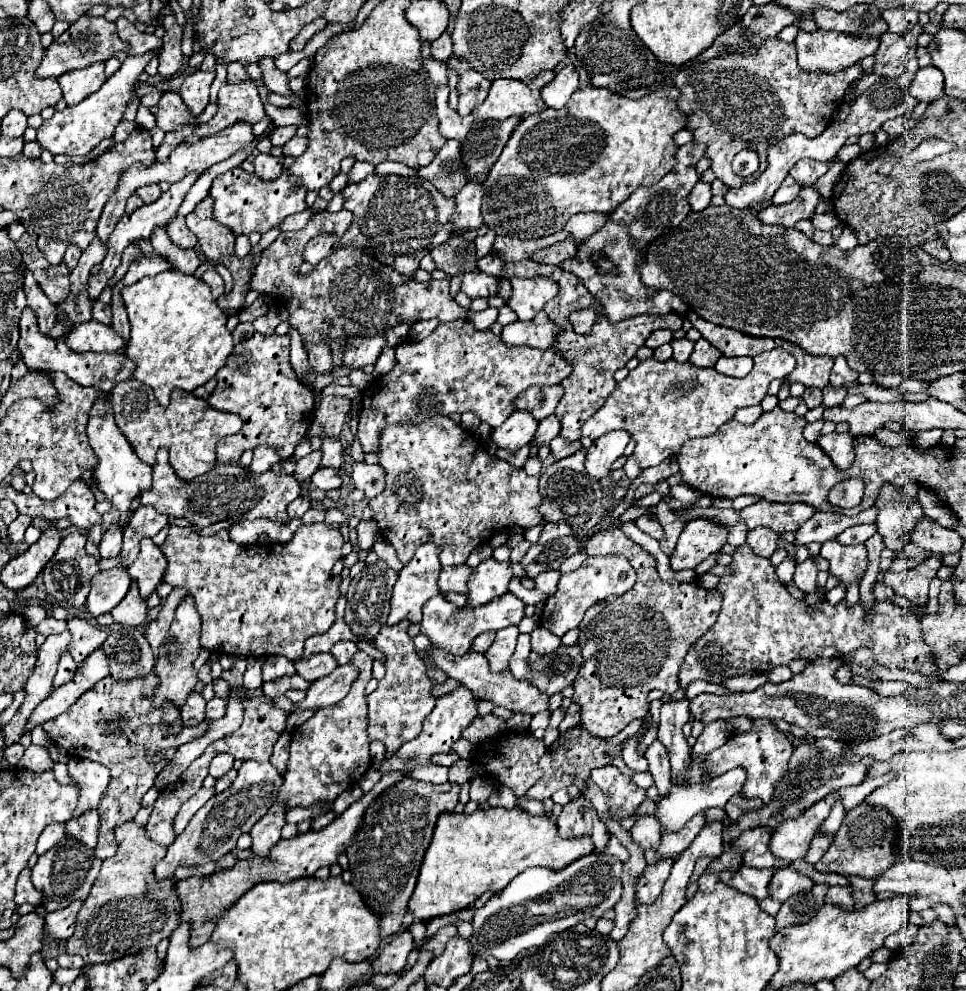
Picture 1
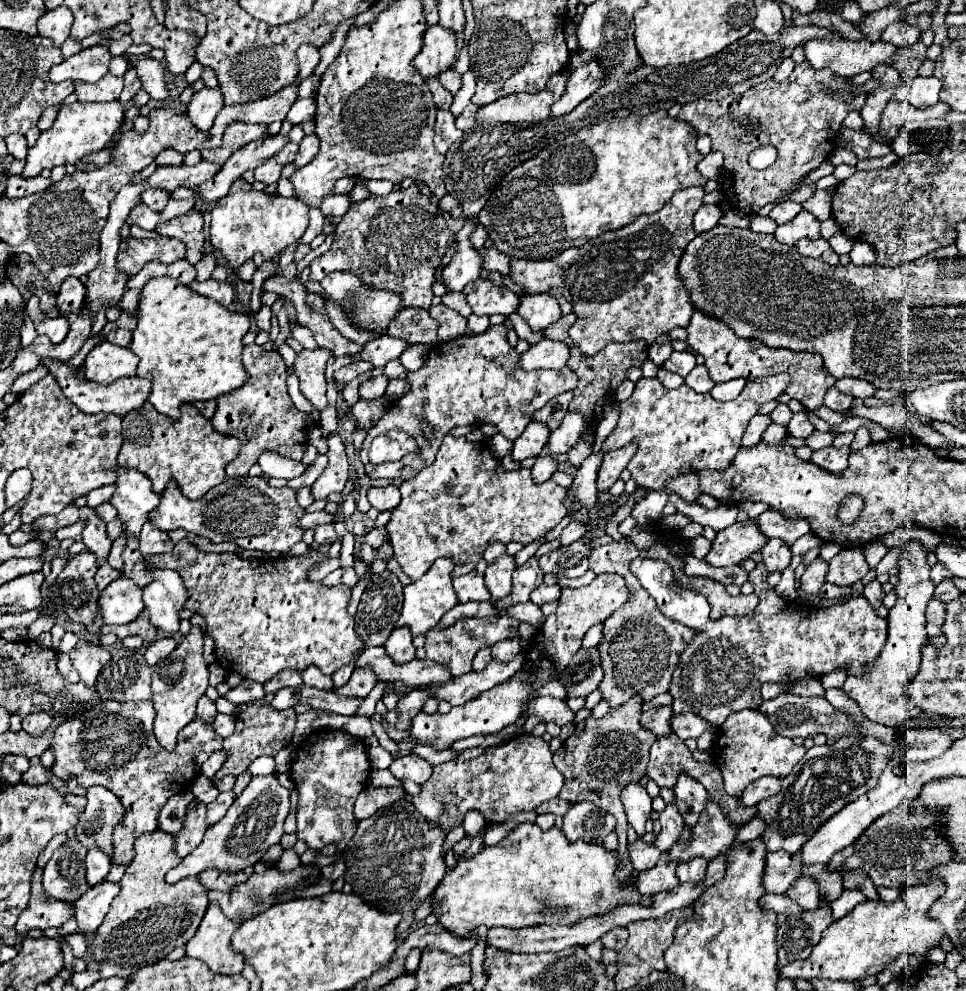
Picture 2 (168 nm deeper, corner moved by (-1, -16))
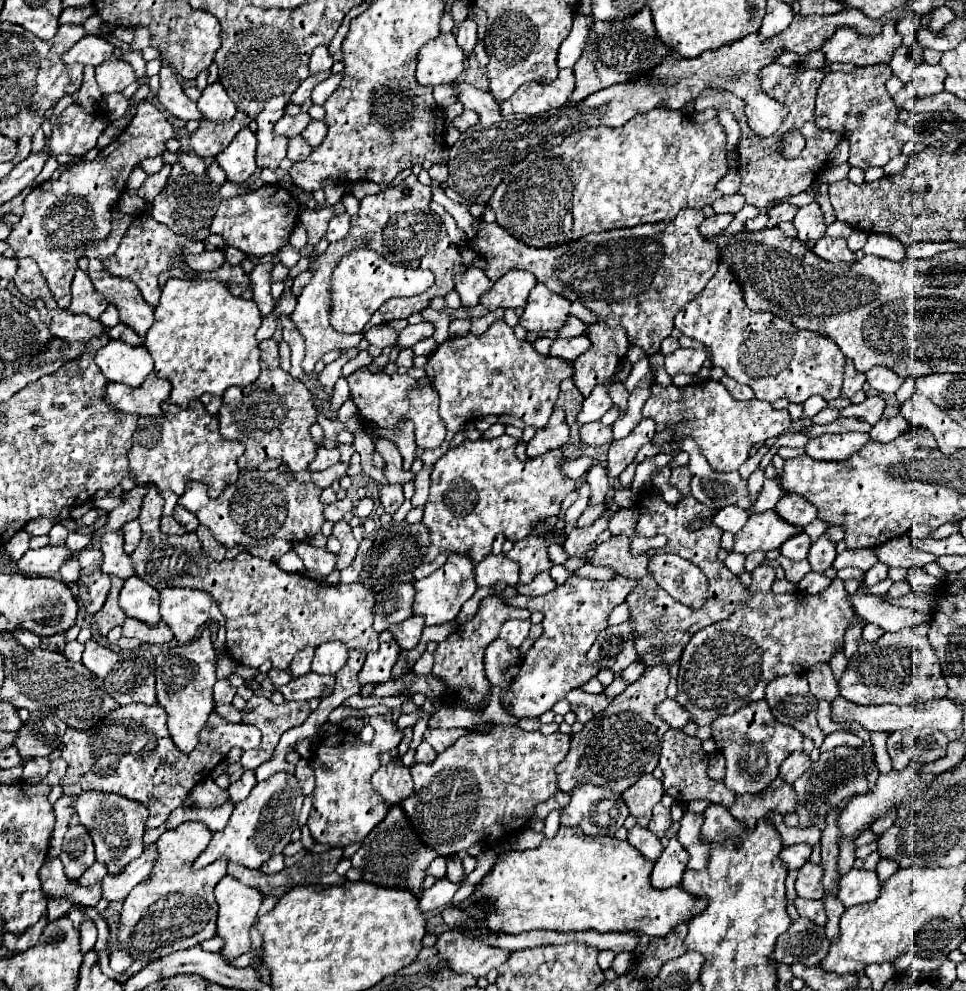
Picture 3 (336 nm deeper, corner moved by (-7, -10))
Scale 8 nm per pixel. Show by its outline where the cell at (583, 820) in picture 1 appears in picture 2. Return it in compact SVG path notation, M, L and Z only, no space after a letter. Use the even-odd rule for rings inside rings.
M576 802L564 814L562 832L570 842L584 840L584 842L598 842L602 844L604 838L616 828L616 818L608 812L602 812L592 802Z

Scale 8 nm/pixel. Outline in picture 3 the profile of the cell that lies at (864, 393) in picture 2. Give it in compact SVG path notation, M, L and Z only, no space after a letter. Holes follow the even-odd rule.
M878 366L866 372L866 382L870 384L872 390L880 392L880 394L894 394L898 390L898 386L902 384L902 378L896 376L892 370Z

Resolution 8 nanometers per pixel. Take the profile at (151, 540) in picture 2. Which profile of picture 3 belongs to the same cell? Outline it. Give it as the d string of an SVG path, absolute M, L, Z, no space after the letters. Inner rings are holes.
M162 518L160 520L160 530L162 530L162 534L184 534L186 530L184 530L184 526L182 524L178 524L174 518Z

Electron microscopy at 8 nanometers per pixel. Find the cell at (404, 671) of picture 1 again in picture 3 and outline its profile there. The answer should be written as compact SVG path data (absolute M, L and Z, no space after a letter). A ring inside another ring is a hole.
M418 616L408 618L406 622L400 622L398 626L392 626L390 632L394 634L394 640L398 642L398 646L402 650L414 650L420 642L420 634L422 634L424 622Z

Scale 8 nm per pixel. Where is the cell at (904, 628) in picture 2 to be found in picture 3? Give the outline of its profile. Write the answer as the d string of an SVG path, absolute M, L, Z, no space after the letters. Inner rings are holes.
M928 624L904 628L902 632L886 632L872 644L860 640L858 652L850 658L838 684L840 696L856 704L924 704L946 696L938 658L928 644Z

